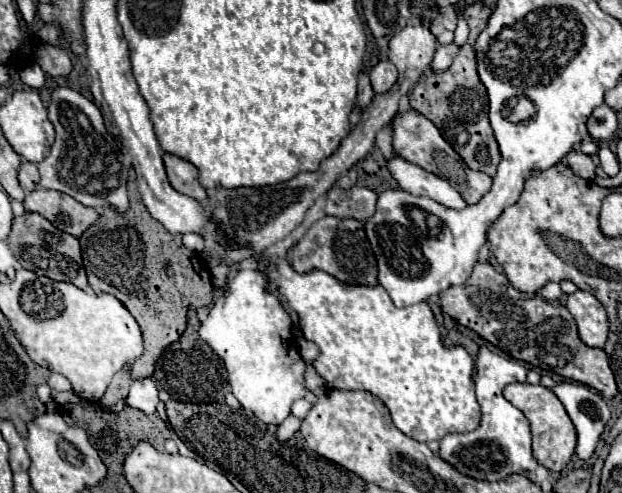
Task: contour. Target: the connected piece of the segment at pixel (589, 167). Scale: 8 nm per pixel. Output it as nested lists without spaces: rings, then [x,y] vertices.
[[[571,151],[571,153],[565,157],[565,163],[569,165],[569,169],[571,169],[575,175],[579,175],[579,177],[583,177],[583,179],[587,179],[587,181],[593,181],[593,179],[595,179],[595,163],[593,163],[591,157],[587,157],[587,155],[583,155],[583,153]]]

